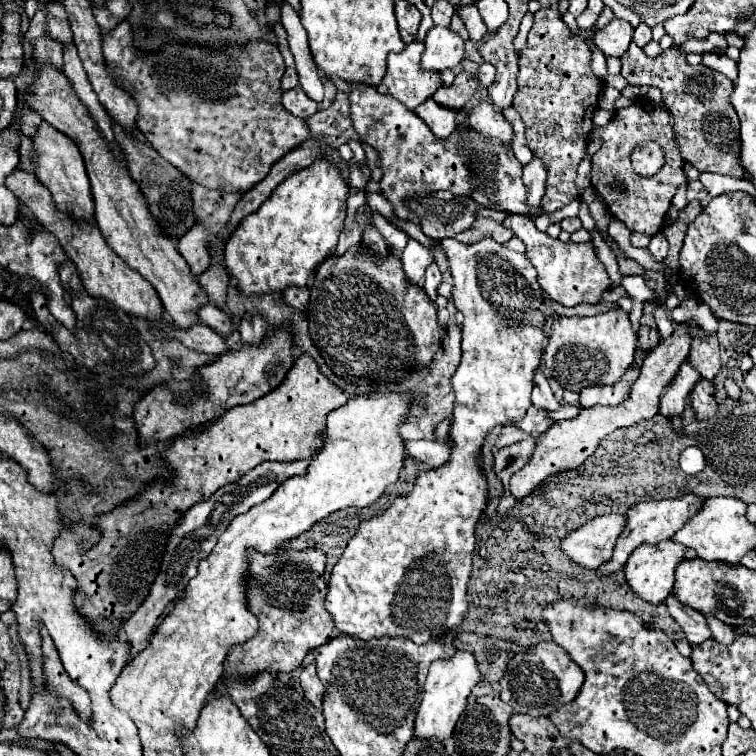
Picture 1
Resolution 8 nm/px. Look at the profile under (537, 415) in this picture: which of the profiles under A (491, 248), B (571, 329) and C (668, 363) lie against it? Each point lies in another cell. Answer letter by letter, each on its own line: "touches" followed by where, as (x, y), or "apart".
A: touches (521, 416)
B: apart
C: touches (544, 431)

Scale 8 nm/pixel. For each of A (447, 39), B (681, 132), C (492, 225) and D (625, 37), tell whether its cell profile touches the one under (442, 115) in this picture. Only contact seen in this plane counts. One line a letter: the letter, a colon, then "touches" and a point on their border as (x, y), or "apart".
A: apart
B: apart
C: apart
D: apart

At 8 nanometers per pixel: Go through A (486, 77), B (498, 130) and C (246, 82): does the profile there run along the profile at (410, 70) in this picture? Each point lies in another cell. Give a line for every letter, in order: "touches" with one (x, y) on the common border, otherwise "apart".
A: apart
B: apart
C: apart

